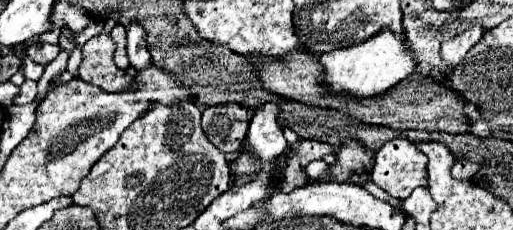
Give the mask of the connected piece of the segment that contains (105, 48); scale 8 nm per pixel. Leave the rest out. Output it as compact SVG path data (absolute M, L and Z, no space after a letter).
M108 32L98 34L88 40L82 48L82 64L78 68L78 76L84 82L94 86L102 86L108 92L120 92L132 86L132 76L114 64L114 42Z

